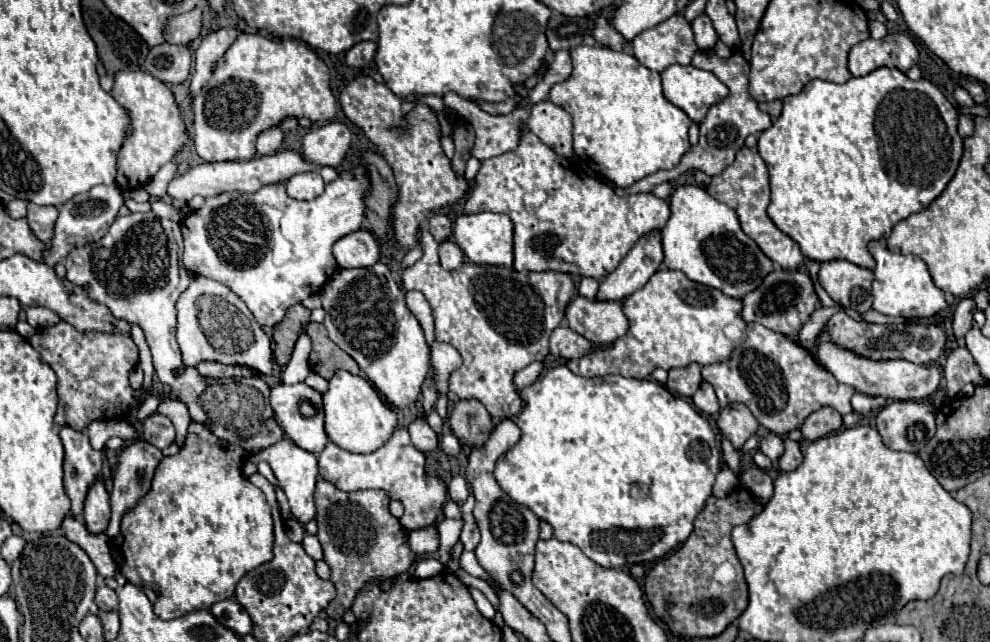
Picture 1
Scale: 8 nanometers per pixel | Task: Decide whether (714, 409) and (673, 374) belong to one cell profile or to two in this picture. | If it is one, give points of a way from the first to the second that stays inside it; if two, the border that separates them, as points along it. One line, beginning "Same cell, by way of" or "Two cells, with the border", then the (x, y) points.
Two cells, with the border (690, 399), (694, 396), (694, 393), (696, 393), (696, 391), (700, 388), (700, 385), (702, 384), (703, 380)

